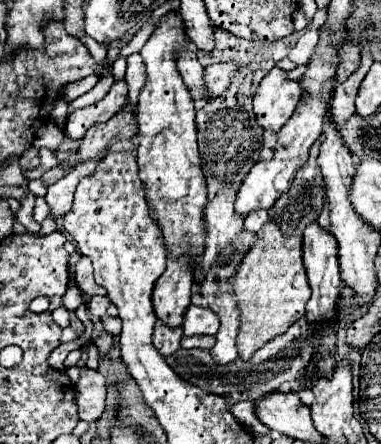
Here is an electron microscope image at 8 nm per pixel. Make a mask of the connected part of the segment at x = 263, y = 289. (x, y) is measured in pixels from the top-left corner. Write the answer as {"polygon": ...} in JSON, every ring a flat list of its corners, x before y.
{"polygon":[[321,141,311,147,309,161,301,167,301,171,297,171,289,191,281,195,281,199,277,199,277,203,269,209,269,219,257,233,259,239,245,255,237,275,231,279,241,309,241,331,237,341,243,359,249,359,259,347,269,343,269,339,285,333,293,323,297,323,297,319,305,315,305,303,311,297,311,287,301,261,303,229,319,219,319,213,327,201,325,181,317,165,319,145]]}

